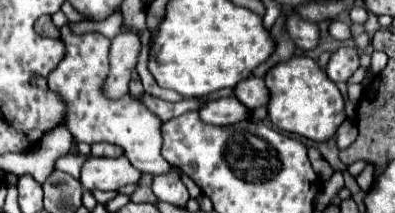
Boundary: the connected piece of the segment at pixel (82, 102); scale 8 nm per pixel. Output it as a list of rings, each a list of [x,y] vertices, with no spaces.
[[[68,24],[60,28],[61,39],[66,45],[66,57],[60,61],[60,65],[50,73],[48,87],[66,99],[68,105],[68,131],[76,141],[84,143],[114,143],[124,149],[124,155],[128,161],[152,175],[160,175],[172,169],[172,165],[166,165],[166,159],[160,155],[162,147],[162,121],[156,117],[140,99],[134,99],[130,95],[112,101],[106,99],[102,93],[102,79],[106,79],[108,73],[108,49],[110,39],[106,39],[100,33],[85,33],[76,35],[72,33]]]

